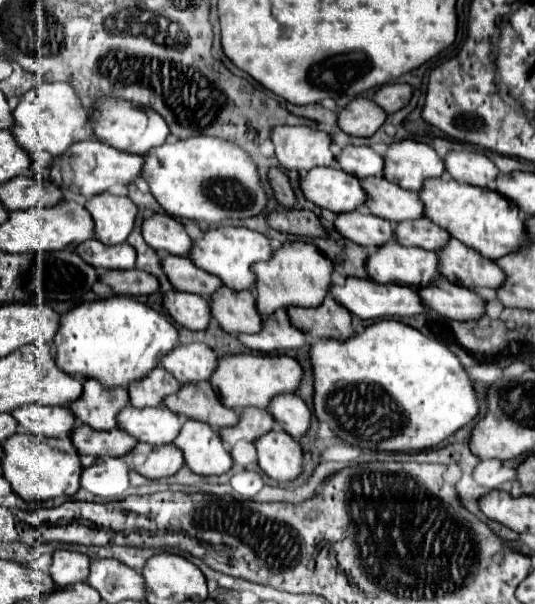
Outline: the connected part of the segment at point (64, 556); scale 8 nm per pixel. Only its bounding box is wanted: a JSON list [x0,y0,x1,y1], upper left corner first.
[50,551,90,587]

